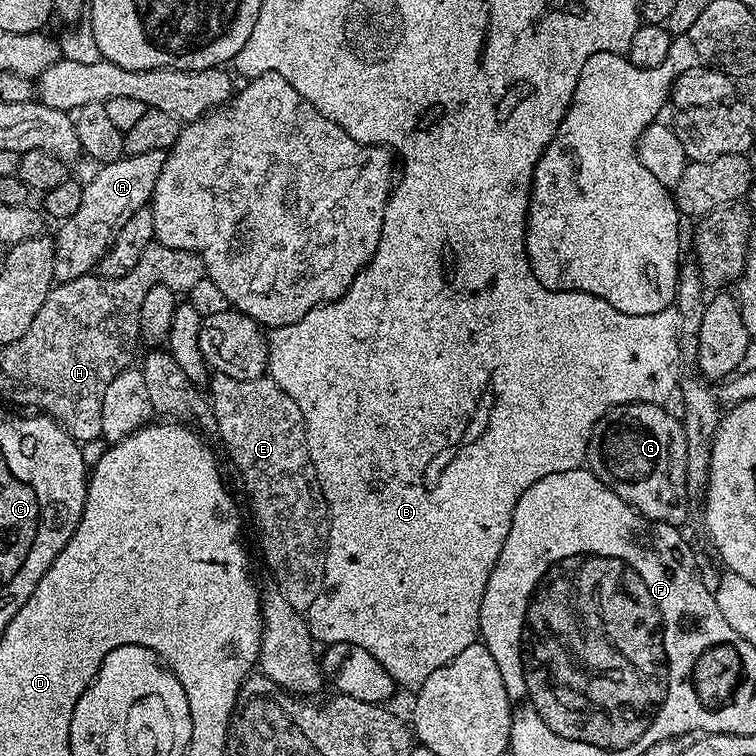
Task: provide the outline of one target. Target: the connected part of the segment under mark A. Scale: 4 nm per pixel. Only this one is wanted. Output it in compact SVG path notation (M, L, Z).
M157 146L133 151L121 156L119 160L101 164L95 169L97 172L93 174L92 181L83 185L84 193L78 210L54 232L54 274L57 281L82 278L99 265L118 229L151 201L165 159L165 149Z

